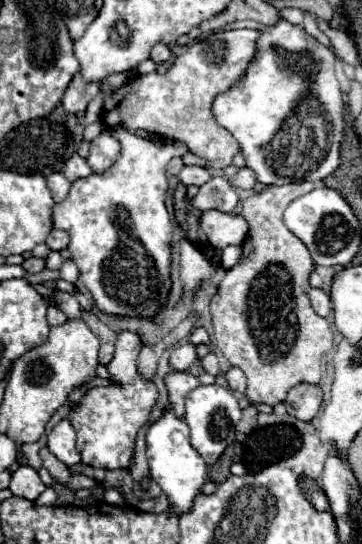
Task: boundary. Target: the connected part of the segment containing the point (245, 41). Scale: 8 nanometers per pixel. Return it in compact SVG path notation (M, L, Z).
M228 29L212 33L212 47L208 41L198 41L188 47L186 53L178 55L174 65L164 73L138 75L116 89L104 101L104 125L106 129L92 141L90 155L86 157L88 165L94 173L102 173L110 165L116 163L120 155L120 143L112 137L112 129L116 125L124 125L128 131L144 129L148 133L162 135L166 139L184 141L188 149L206 159L210 167L228 167L236 151L240 151L238 141L230 131L220 127L212 115L214 97L234 87L244 75L246 67L254 59L256 41L260 31L256 29Z

